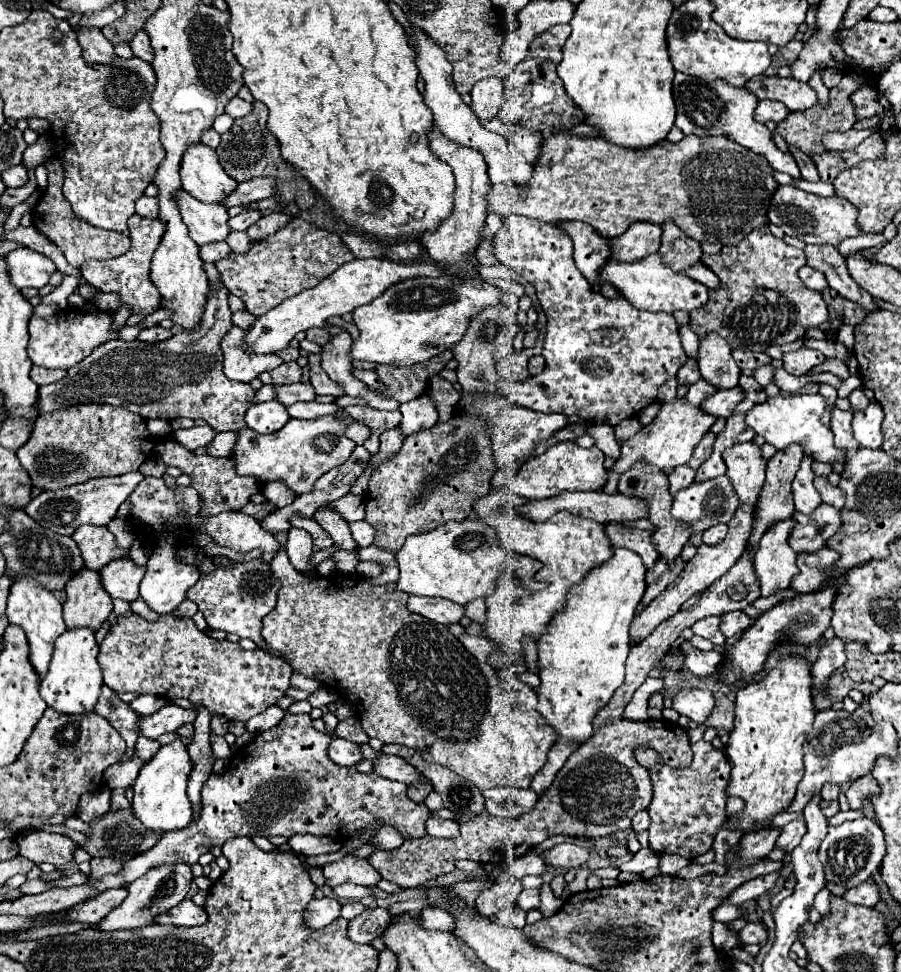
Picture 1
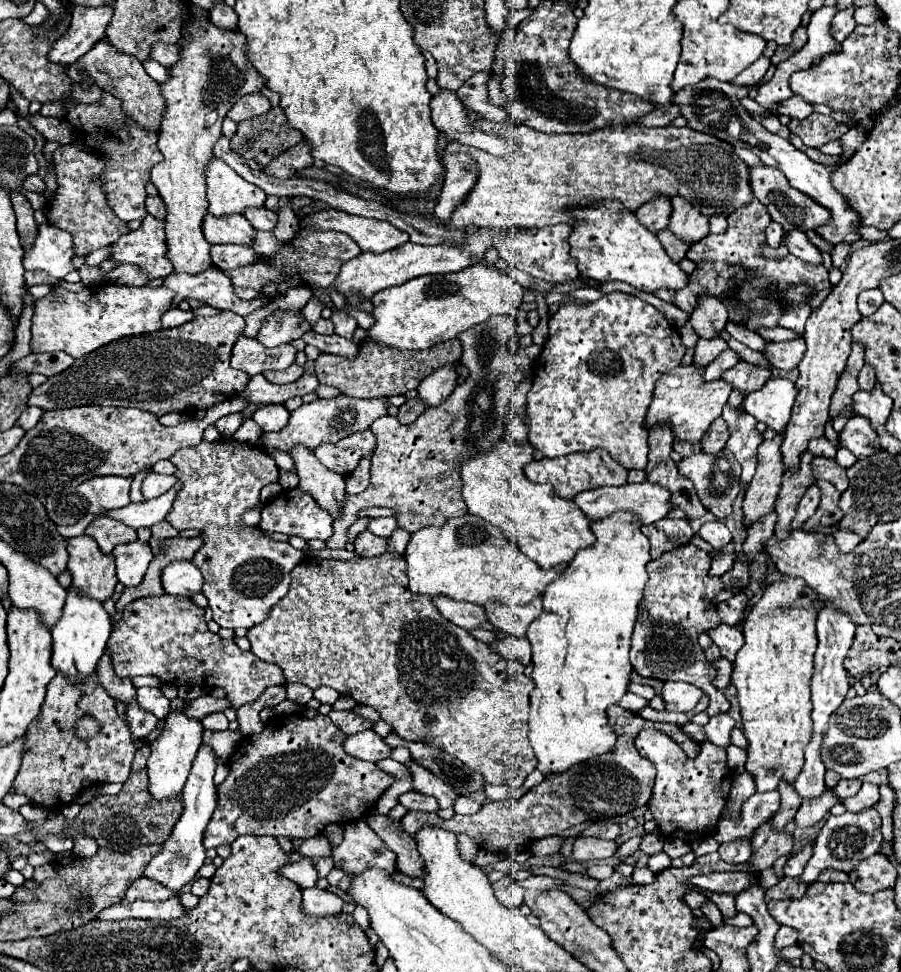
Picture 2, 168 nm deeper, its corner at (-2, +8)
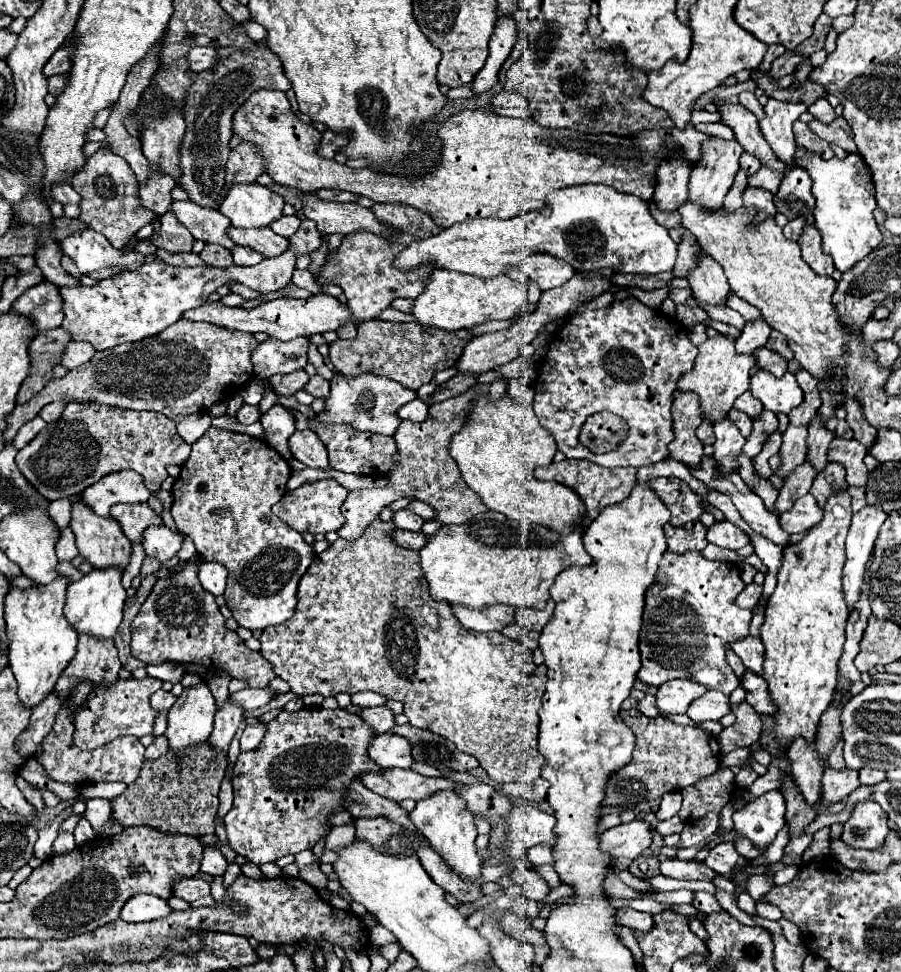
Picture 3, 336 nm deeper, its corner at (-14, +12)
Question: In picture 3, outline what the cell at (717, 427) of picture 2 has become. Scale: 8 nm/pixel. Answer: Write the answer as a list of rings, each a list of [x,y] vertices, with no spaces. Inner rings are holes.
[[[731,408],[731,412],[727,414],[731,422],[735,422],[735,426],[739,428],[739,432],[747,438],[751,434],[751,418],[745,414],[745,412],[739,412],[735,408]]]

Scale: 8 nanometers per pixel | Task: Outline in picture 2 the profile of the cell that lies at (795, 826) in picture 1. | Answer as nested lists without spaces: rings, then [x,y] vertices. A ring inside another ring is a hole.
[[[829,788],[817,800],[803,800],[801,808],[795,814],[797,828],[809,828],[809,826],[815,826],[817,822],[821,822],[827,816],[827,812],[831,810],[833,804],[837,804],[837,800],[835,800],[835,794]]]

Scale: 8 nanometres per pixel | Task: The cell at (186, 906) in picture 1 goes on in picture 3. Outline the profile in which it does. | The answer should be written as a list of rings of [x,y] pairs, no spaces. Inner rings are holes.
[[[139,894],[133,896],[123,908],[121,908],[121,920],[125,922],[149,922],[155,918],[167,916],[171,910],[167,906],[167,900],[151,894]]]

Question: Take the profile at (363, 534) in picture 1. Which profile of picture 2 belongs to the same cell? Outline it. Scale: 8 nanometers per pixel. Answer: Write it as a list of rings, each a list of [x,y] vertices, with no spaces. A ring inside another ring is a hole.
[[[371,518],[367,526],[367,530],[371,530],[375,536],[383,536],[383,538],[389,538],[395,528],[397,528],[395,518]]]

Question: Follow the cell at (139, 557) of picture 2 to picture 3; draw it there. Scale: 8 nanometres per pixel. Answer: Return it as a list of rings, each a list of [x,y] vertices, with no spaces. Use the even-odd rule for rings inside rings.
[[[151,526],[145,530],[145,552],[151,558],[167,562],[173,558],[183,544],[183,534],[179,530],[171,530],[167,526]]]

